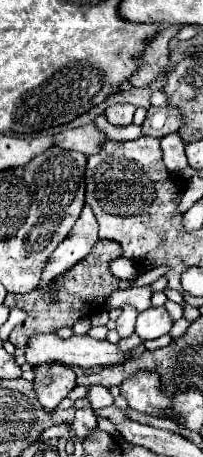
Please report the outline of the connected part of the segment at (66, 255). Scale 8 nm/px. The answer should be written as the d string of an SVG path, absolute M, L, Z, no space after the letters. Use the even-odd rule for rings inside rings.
M85 205L81 211L81 217L77 219L77 223L73 225L73 231L69 233L69 237L57 247L57 251L51 255L49 263L43 269L41 275L41 283L39 287L51 283L55 277L59 277L61 273L65 273L67 269L71 269L77 261L85 259L91 251L91 247L97 243L97 221L93 211Z

